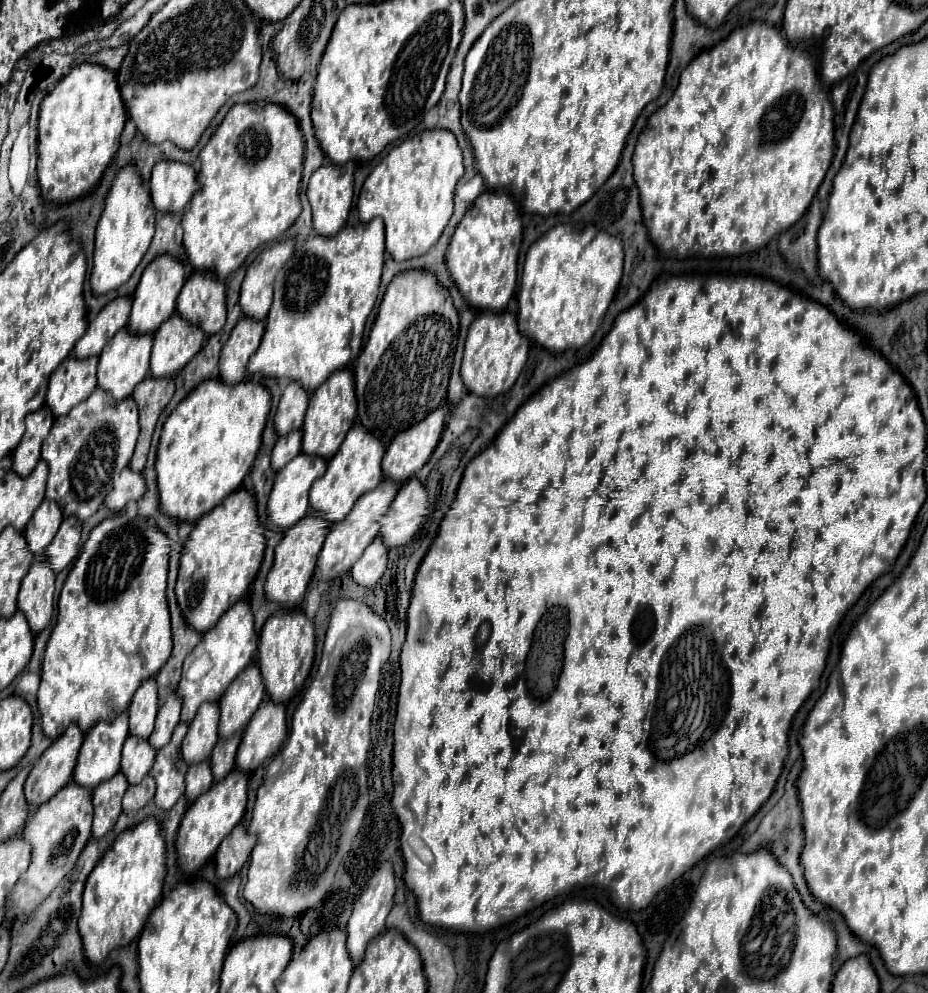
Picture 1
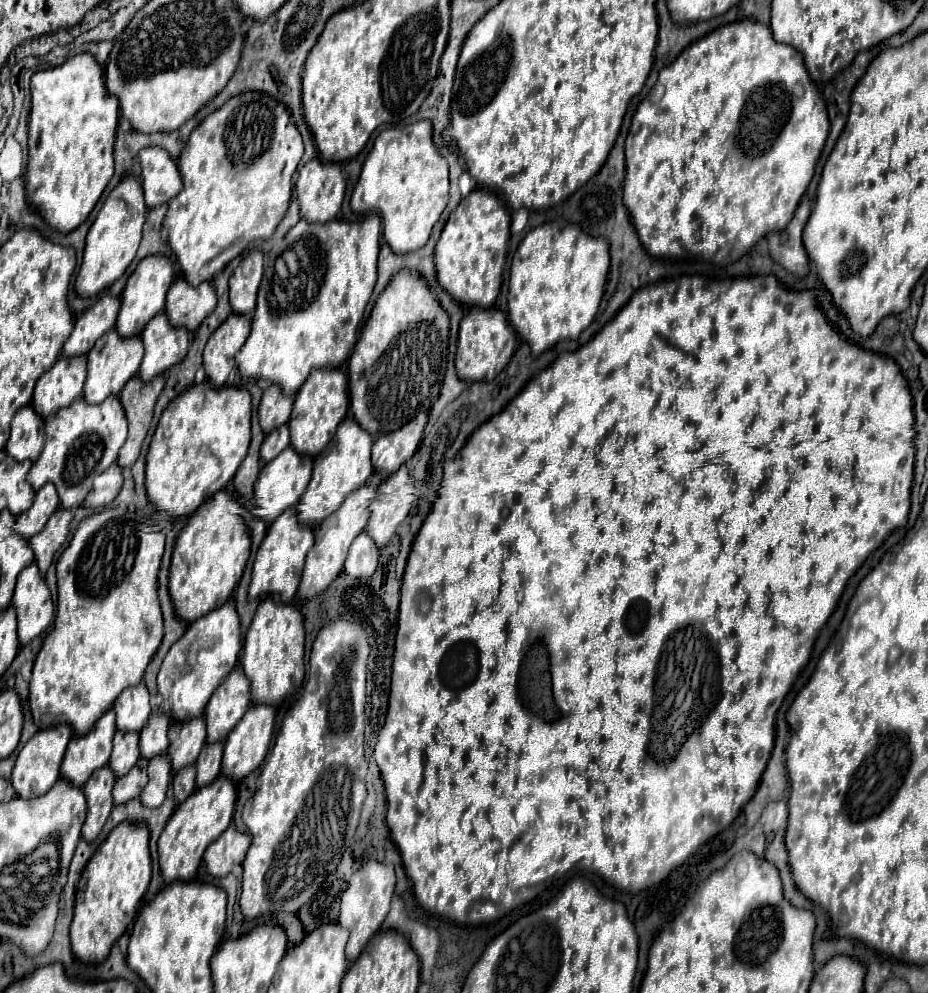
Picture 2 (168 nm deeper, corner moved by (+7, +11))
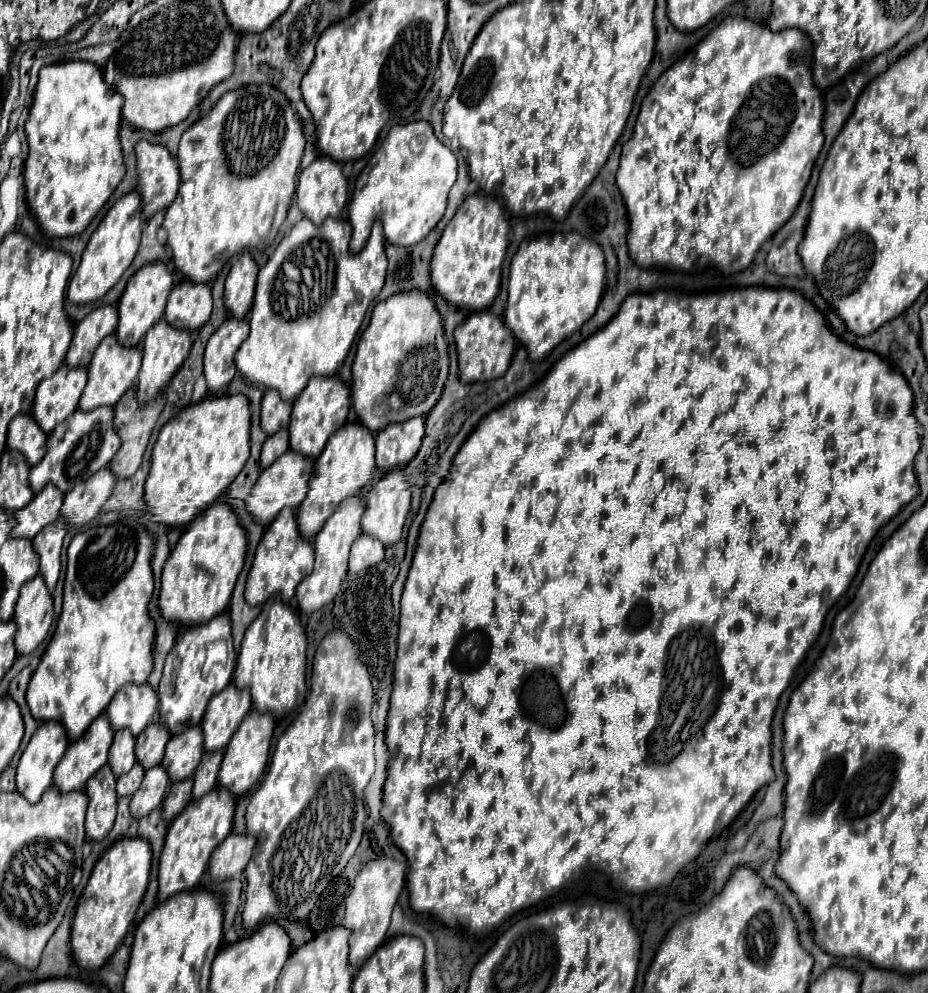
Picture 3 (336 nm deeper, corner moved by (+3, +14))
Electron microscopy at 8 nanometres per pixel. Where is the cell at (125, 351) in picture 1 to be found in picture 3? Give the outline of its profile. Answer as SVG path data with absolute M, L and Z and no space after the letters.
M109 335L101 341L99 349L93 353L93 359L89 363L89 381L87 381L87 387L83 391L83 397L79 401L79 407L83 411L91 411L95 407L101 407L101 405L115 405L121 395L135 385L137 381L137 373L139 373L139 367L141 367L141 357L143 357L143 351L139 347L131 349L131 347L123 347L119 345L119 341L115 339L115 335Z

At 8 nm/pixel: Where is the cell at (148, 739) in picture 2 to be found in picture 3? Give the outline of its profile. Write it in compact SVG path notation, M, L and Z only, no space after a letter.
M159 723L147 725L147 729L143 729L143 733L137 737L137 743L135 743L137 761L145 769L161 763L163 753L165 753L165 745L169 739L171 739L171 733L165 725L159 725Z

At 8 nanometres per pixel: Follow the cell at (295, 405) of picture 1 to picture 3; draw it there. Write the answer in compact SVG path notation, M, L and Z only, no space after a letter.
M267 391L261 405L261 429L267 435L275 435L279 429L289 425L291 403L283 401L277 391Z

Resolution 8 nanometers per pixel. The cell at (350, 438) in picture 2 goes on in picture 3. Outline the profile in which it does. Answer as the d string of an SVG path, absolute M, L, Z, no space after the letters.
M347 423L343 425L343 429L335 431L331 435L331 441L327 441L327 447L315 461L315 469L309 481L309 493L297 509L299 533L305 539L313 539L319 533L319 529L325 525L325 521L331 517L331 513L335 513L337 505L343 499L359 493L371 481L373 469L375 469L373 433L361 423Z

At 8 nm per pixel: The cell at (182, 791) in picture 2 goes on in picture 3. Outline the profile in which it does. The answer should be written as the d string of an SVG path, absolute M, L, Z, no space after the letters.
M191 777L183 779L179 783L173 783L169 787L169 793L167 793L165 803L163 803L163 817L165 817L165 821L173 821L185 809L185 805L191 801L191 793L193 793Z

